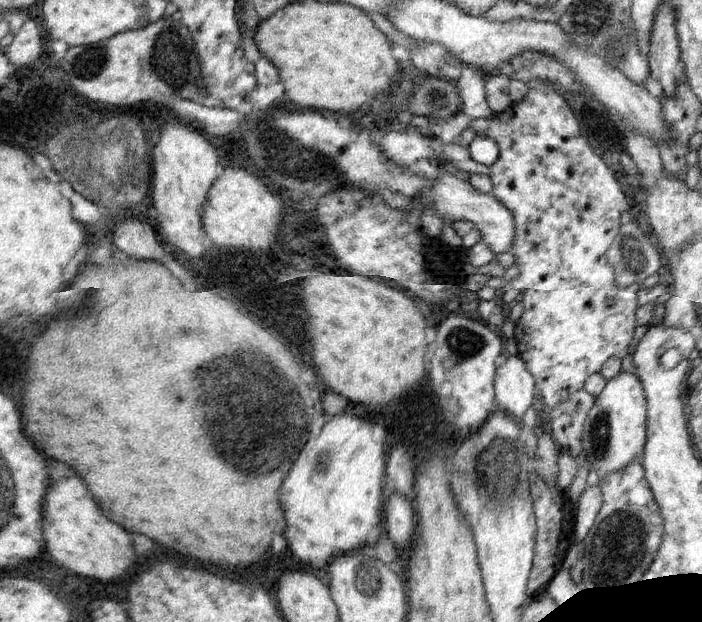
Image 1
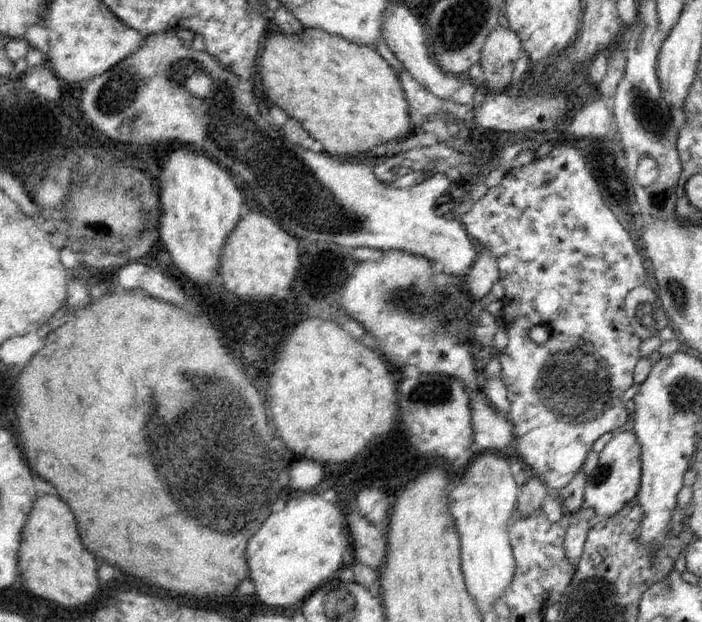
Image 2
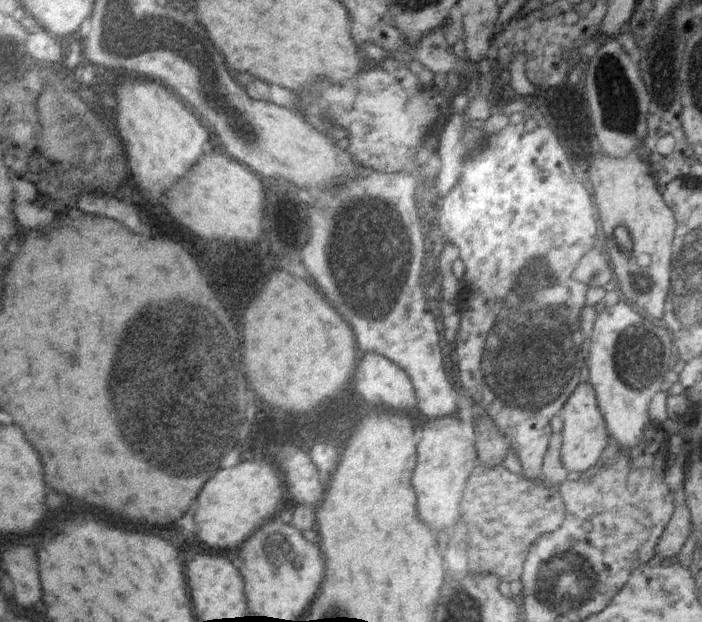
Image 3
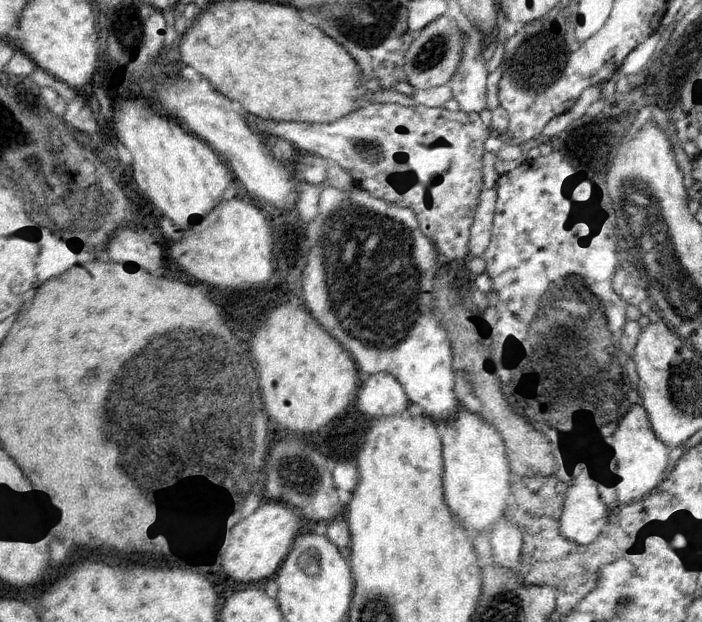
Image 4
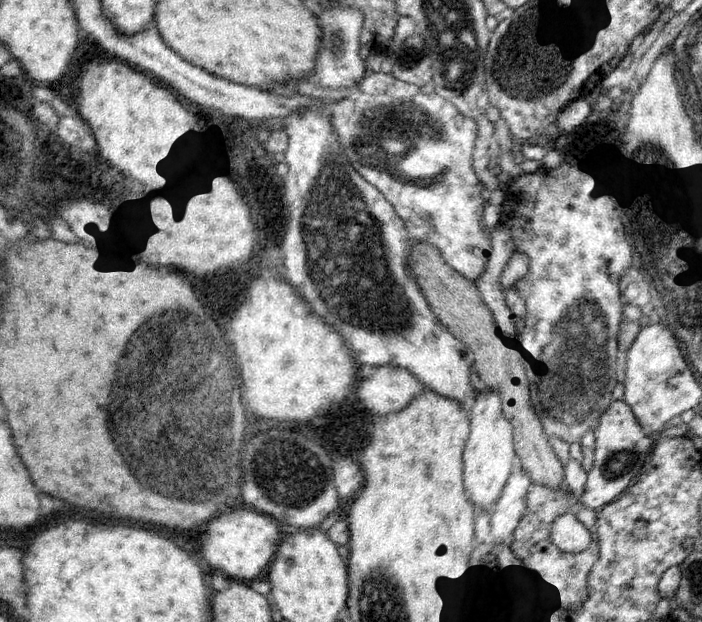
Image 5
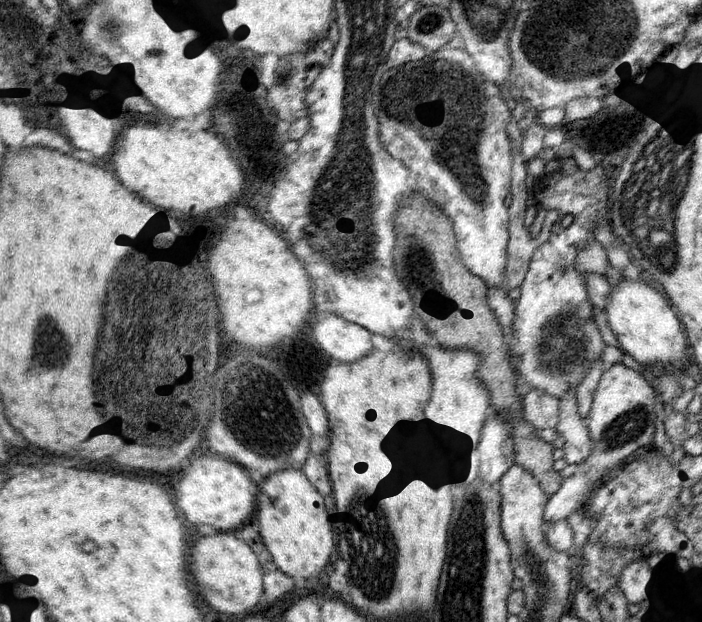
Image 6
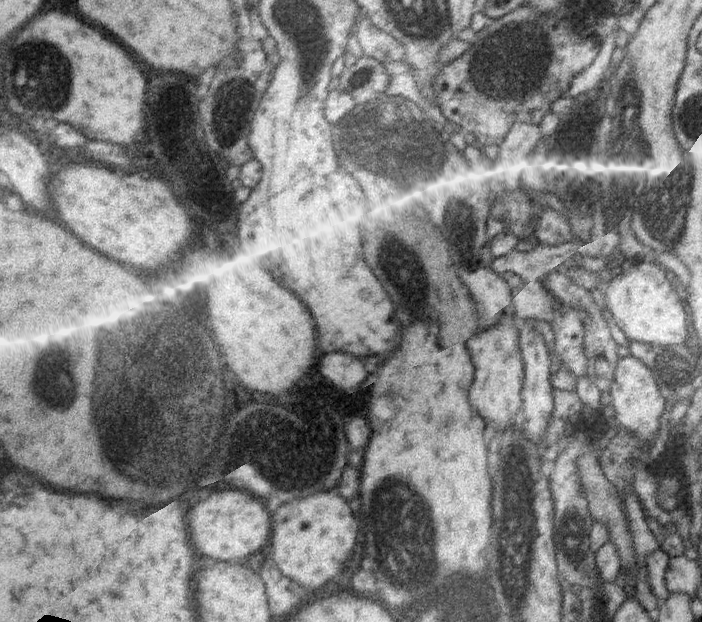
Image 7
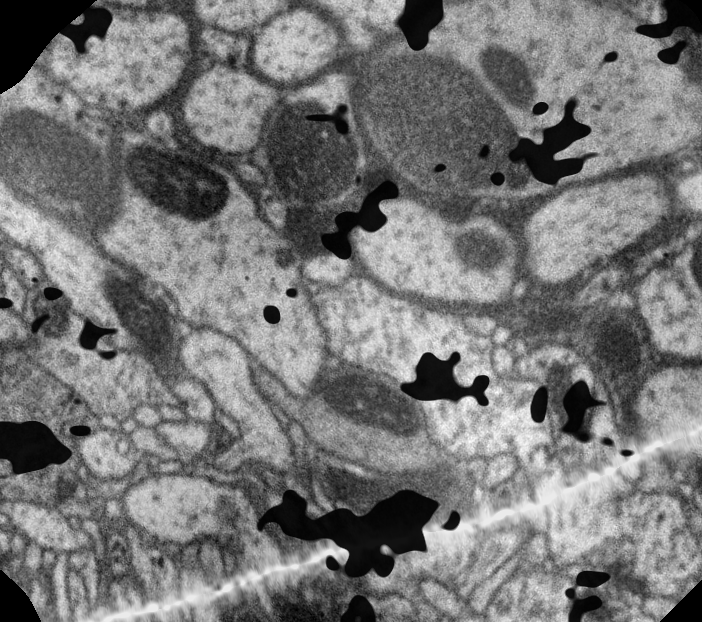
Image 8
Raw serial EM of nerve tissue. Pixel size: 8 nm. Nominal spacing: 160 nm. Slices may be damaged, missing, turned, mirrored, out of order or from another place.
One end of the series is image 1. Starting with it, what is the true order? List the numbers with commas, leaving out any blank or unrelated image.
1, 2, 3, 4, 5, 6, 7, 8

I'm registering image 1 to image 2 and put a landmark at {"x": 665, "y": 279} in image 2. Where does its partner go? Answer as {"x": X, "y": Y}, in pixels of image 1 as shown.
{"x": 651, "y": 212}

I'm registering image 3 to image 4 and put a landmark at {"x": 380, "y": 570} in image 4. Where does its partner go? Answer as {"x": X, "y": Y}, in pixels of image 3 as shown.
{"x": 340, "y": 539}

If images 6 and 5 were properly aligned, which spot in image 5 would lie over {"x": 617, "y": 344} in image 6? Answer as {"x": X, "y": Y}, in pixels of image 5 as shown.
{"x": 618, "y": 373}

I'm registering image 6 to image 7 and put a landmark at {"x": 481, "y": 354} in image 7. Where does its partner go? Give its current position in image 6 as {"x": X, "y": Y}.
{"x": 449, "y": 354}

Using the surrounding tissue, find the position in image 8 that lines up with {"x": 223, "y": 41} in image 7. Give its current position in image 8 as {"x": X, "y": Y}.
{"x": 619, "y": 436}

